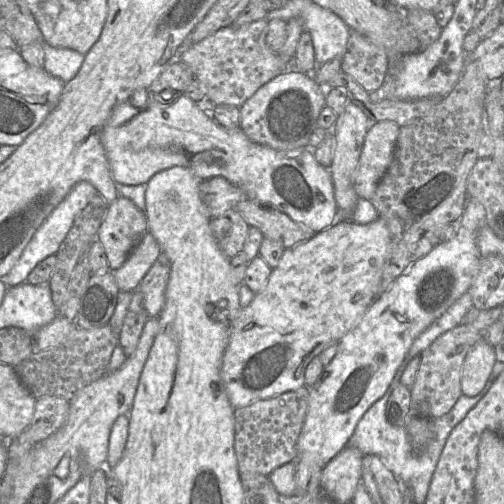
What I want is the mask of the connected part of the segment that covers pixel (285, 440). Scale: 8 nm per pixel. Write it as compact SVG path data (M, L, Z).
M309 387L287 391L278 396L256 401L234 409L234 449L241 480L253 475L268 476L274 469L297 459L297 441L307 406Z

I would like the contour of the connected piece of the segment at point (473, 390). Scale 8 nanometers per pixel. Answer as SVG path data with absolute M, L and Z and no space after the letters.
M485 338L467 353L461 374L462 394L474 397L485 387L496 364L495 348Z

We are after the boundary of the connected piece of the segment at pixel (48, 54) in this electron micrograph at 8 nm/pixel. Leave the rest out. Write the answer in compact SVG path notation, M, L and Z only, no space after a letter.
M43 40L43 69L63 83L73 79L85 59L85 55L68 48L57 48Z

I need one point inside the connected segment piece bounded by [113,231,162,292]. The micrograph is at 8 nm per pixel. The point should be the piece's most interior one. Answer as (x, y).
(128, 277)

